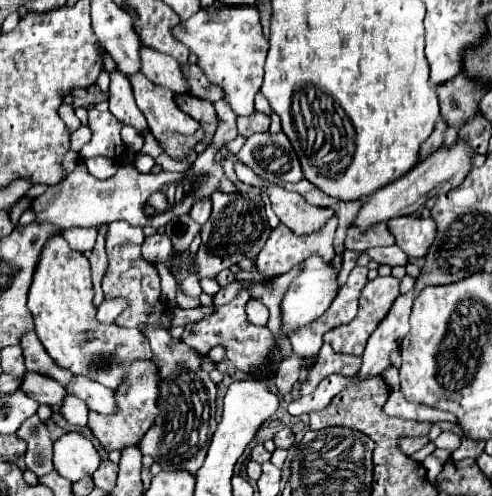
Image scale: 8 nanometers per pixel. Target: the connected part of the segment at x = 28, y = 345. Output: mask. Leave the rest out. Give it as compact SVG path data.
M29 332L27 336L23 336L21 348L23 348L27 372L39 372L39 374L51 376L51 378L55 378L55 380L61 382L61 384L65 384L67 378L73 376L73 374L67 372L65 368L57 366L57 364L47 356L47 352L43 352L43 346L39 344L39 338L35 336L35 332Z

